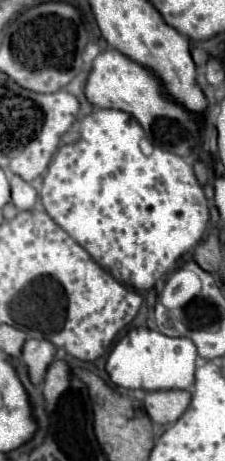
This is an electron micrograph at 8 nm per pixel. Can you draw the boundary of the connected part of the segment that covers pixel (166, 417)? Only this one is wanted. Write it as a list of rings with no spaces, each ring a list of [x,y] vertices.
[[[157,390],[147,392],[143,408],[155,424],[171,424],[189,406],[189,392],[185,390]]]

